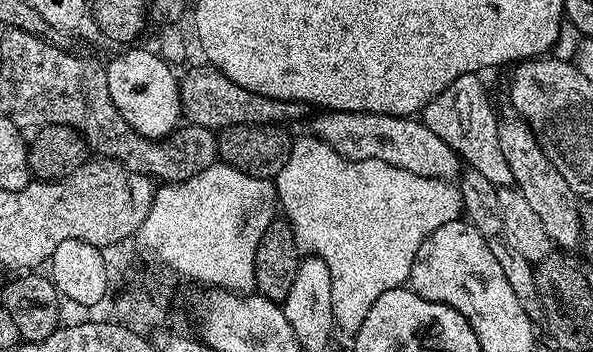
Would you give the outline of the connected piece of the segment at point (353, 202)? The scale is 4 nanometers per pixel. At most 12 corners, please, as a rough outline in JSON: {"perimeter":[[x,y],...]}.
{"perimeter":[[296,138],[275,178],[354,335],[461,191]]}

